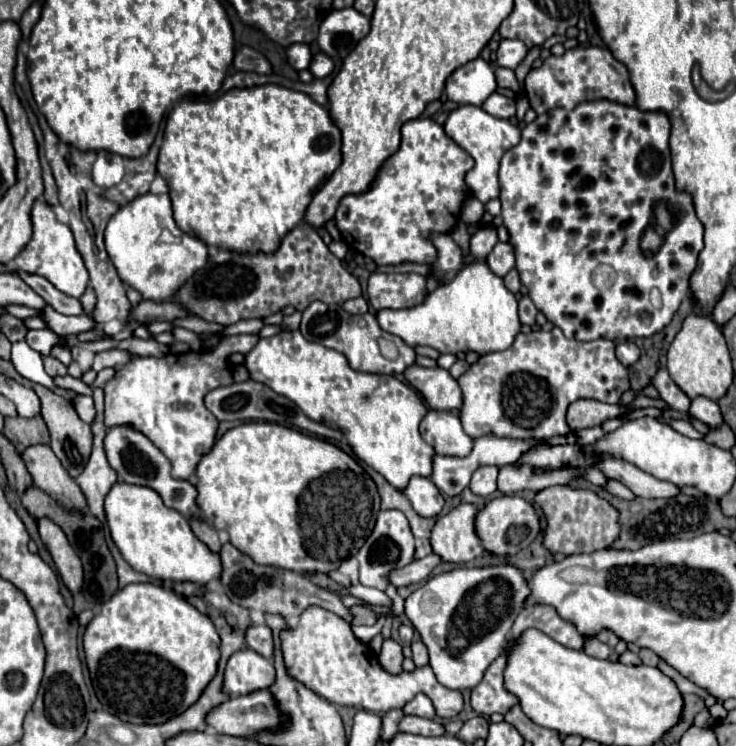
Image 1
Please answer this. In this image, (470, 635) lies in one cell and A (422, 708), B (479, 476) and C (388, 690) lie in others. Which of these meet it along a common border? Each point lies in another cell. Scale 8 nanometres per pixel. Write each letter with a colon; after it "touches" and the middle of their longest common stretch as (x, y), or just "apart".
A: apart
B: apart
C: touches (440, 682)

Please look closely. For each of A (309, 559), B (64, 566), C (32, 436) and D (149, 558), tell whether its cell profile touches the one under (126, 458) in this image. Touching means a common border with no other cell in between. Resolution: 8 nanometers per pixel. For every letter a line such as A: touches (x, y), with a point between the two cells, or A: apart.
A: touches (197, 503)
B: apart
C: apart
D: touches (157, 494)

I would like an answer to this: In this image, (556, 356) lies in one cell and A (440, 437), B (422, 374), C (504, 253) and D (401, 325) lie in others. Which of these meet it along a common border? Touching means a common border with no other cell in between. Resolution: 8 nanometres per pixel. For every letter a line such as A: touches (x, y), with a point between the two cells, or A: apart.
A: touches (463, 427)
B: touches (461, 394)
C: apart
D: touches (501, 350)

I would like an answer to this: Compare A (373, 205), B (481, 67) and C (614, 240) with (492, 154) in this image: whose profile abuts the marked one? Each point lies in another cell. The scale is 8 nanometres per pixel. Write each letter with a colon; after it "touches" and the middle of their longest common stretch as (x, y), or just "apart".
A: touches (466, 153)
B: touches (470, 104)
C: touches (501, 159)

